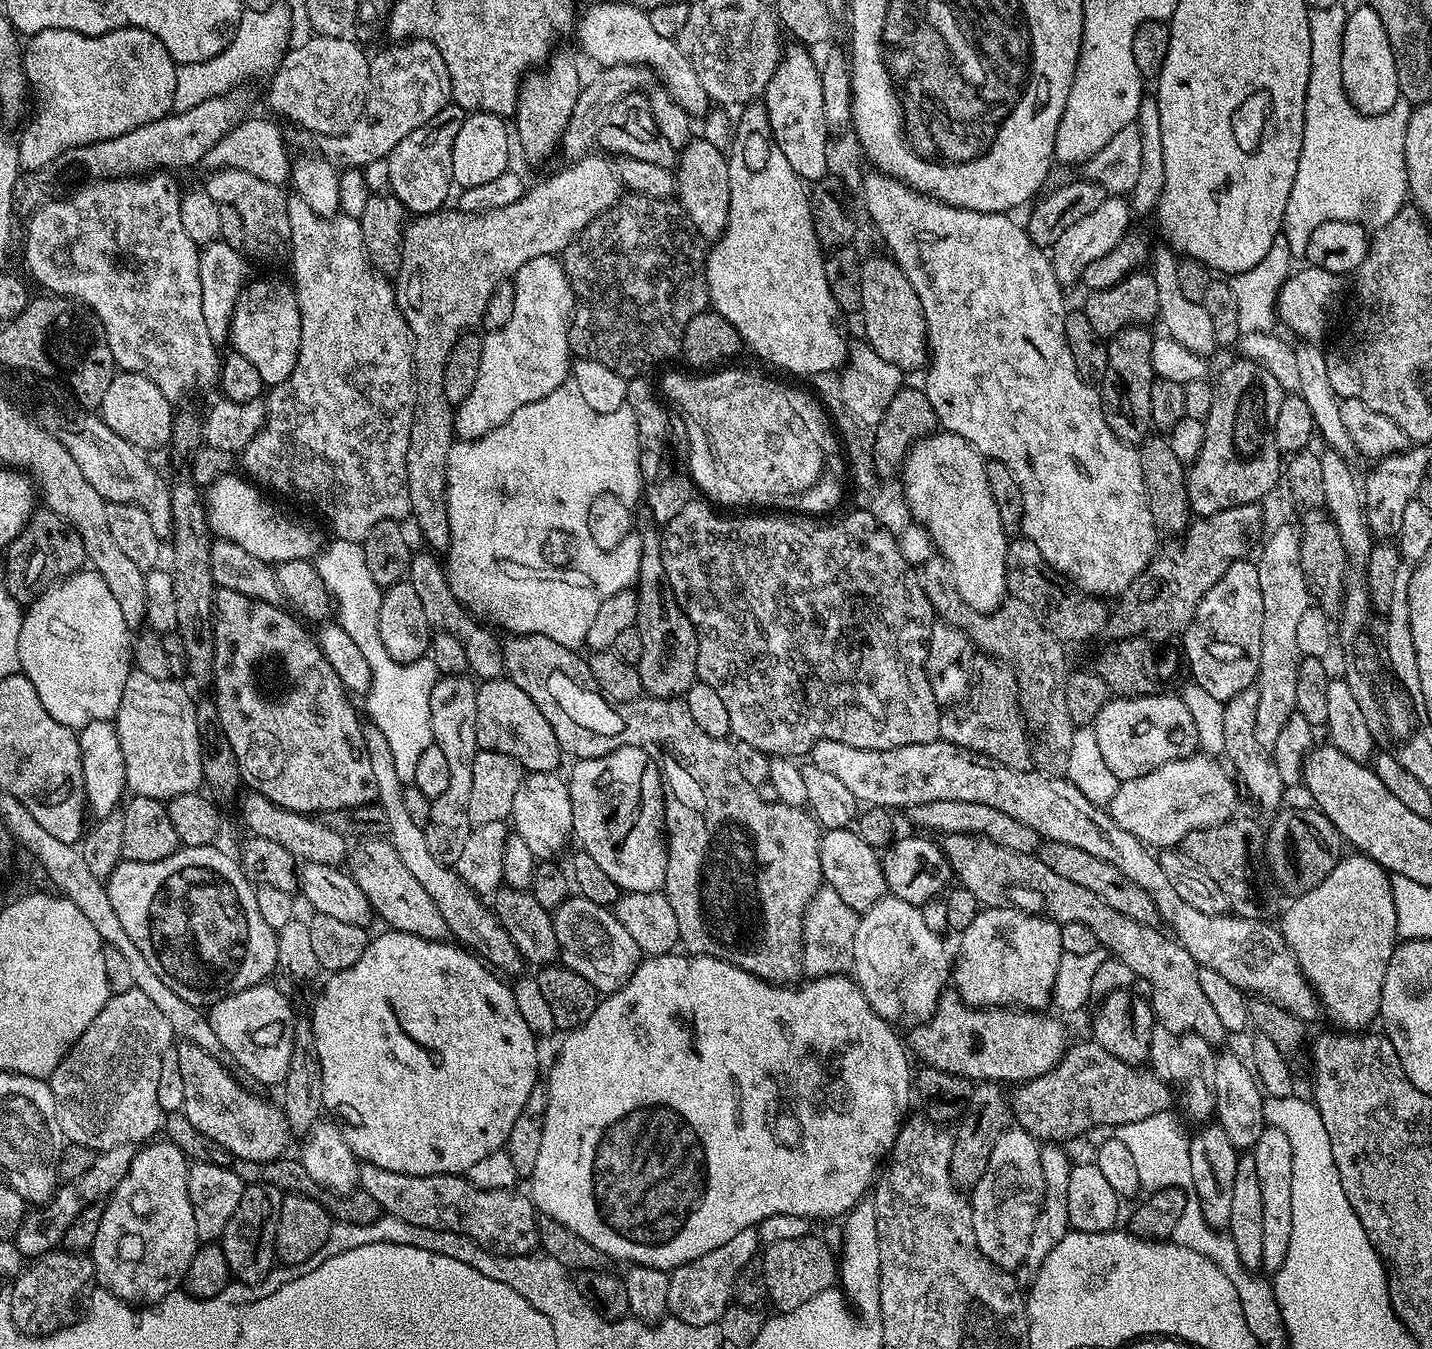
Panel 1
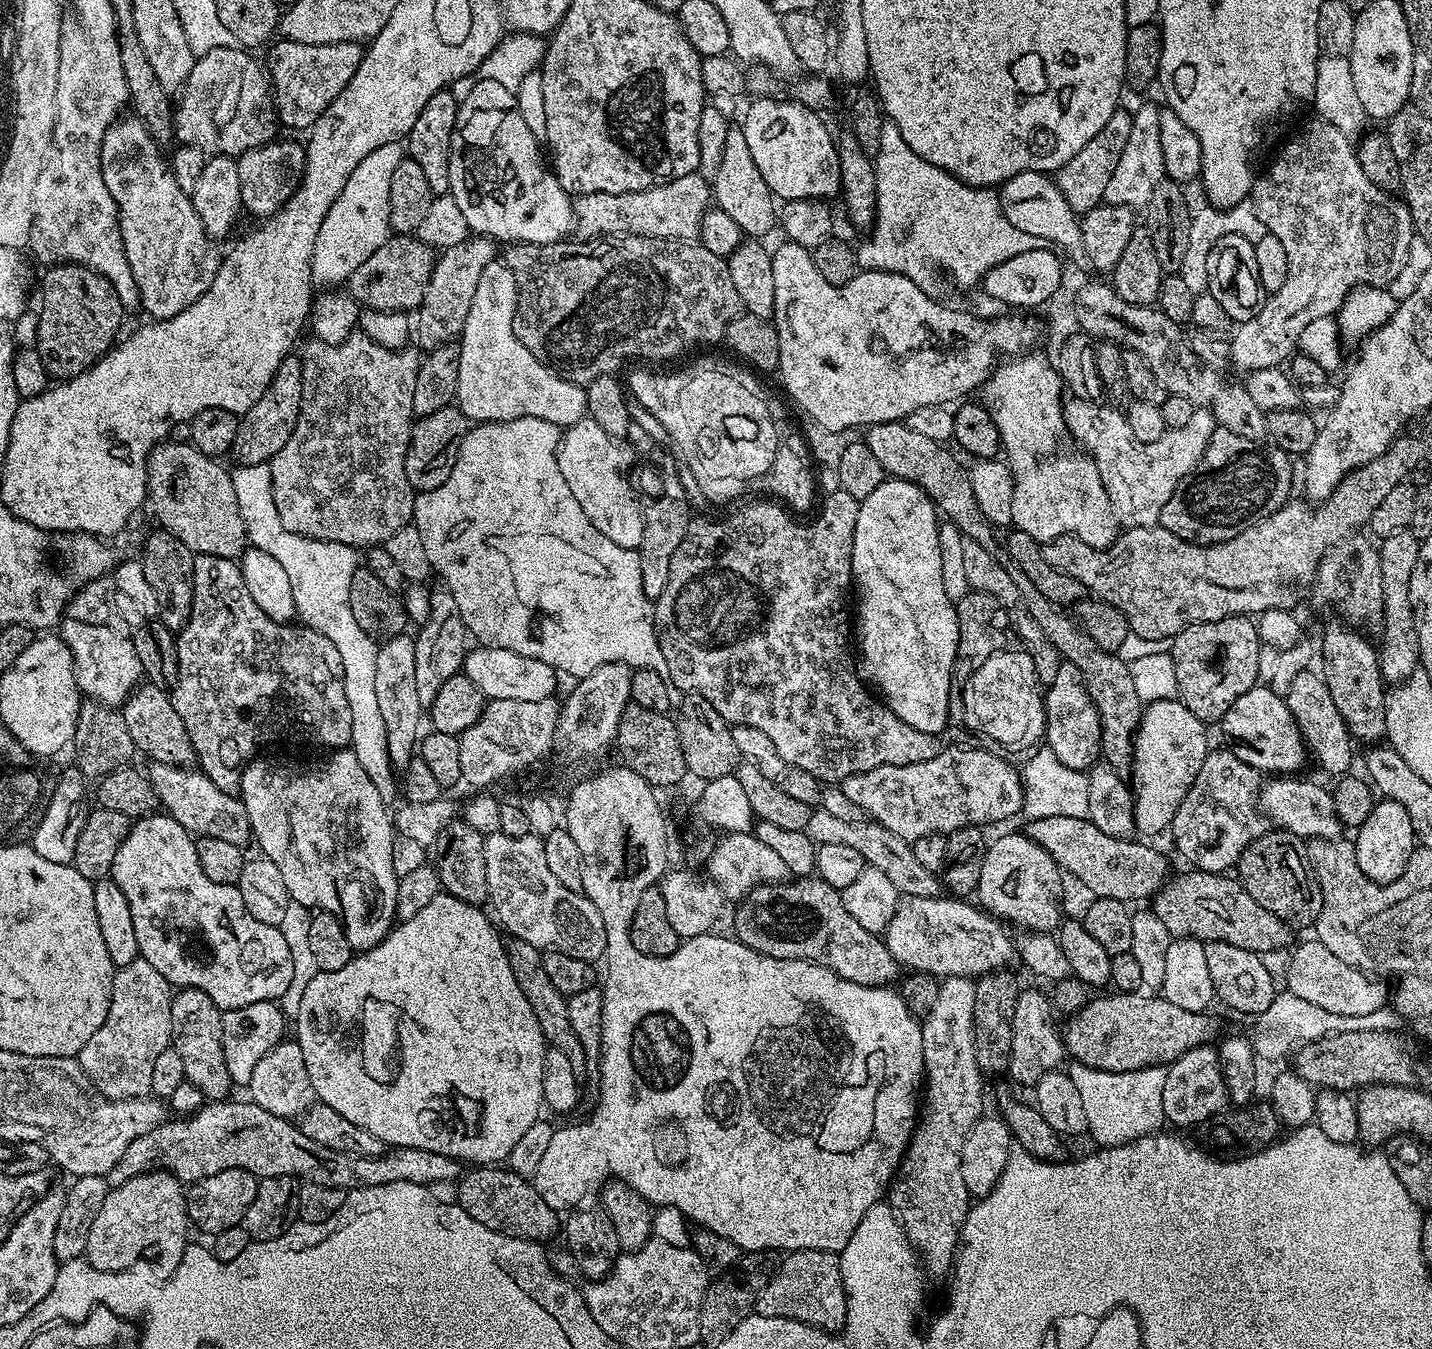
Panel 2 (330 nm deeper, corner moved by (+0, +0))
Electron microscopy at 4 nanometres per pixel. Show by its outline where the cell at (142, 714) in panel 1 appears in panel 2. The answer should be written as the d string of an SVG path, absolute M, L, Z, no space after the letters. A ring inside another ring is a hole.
M65 619L59 625L58 635L66 642L74 658L76 684L89 701L119 709L141 683L144 671L138 662L138 650L120 628L90 626L90 622Z

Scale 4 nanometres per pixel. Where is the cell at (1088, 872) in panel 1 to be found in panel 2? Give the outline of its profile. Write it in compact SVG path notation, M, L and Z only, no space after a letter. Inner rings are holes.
M1187 871L1181 876L1173 875L1150 904L1151 911L1162 918L1166 930L1174 938L1192 937L1203 942L1230 942L1230 946L1242 946L1242 950L1261 954L1279 953L1282 948L1287 949L1293 943L1293 929L1282 922L1282 918L1270 914L1270 910L1258 906L1258 902L1246 894L1239 879L1232 877L1231 880L1231 875L1219 872Z

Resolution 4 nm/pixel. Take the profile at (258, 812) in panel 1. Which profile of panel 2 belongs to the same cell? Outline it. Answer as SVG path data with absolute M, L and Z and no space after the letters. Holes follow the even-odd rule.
M147 682L141 683L128 696L128 700L122 705L122 711L126 730L130 730L130 738L134 738L137 753L145 752L149 761L176 764L179 768L189 767L195 761L196 751L190 742L190 734L186 734L186 726L182 718L178 718L178 710L174 710L165 689Z

